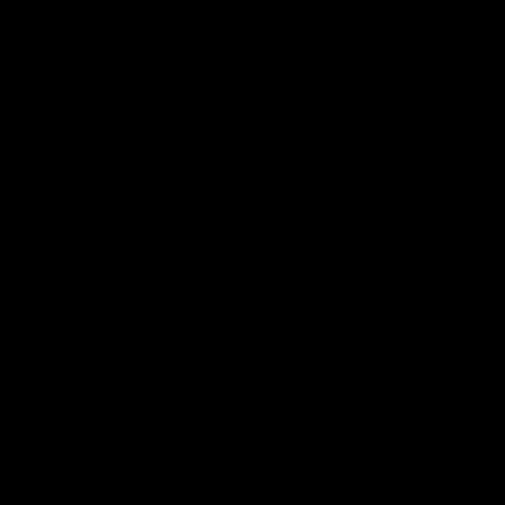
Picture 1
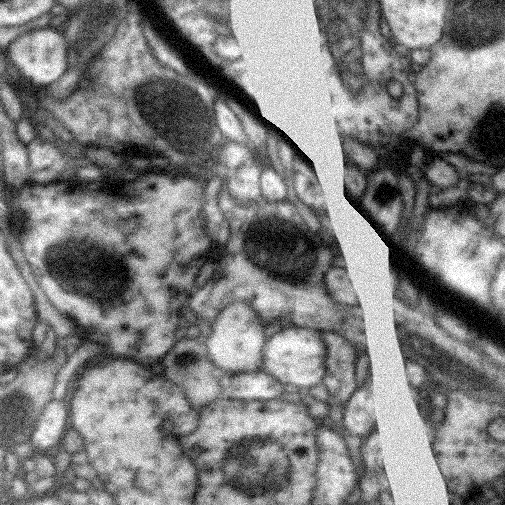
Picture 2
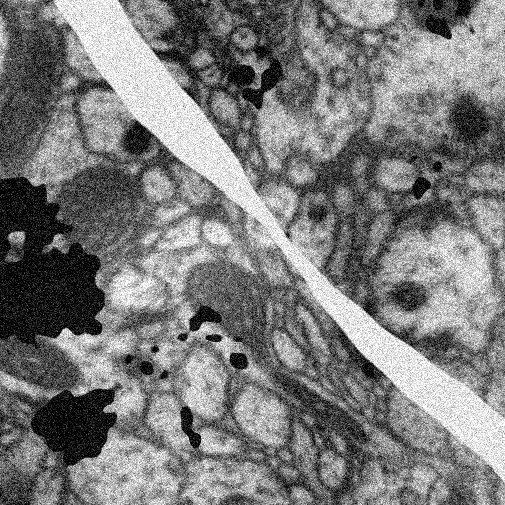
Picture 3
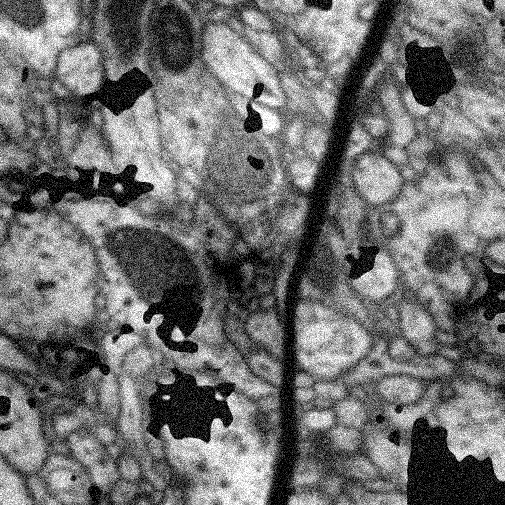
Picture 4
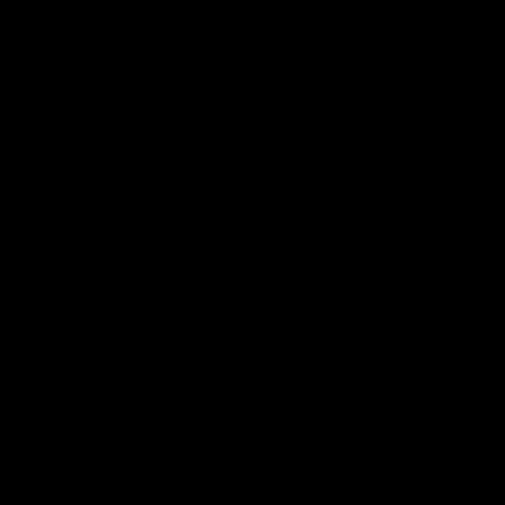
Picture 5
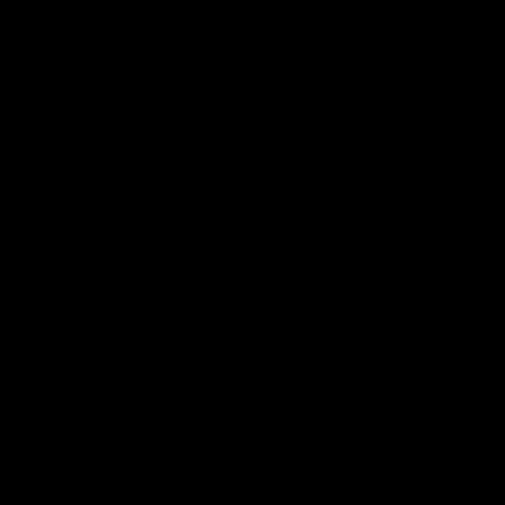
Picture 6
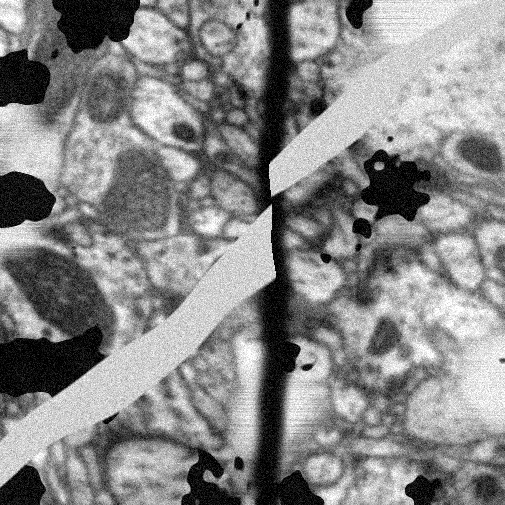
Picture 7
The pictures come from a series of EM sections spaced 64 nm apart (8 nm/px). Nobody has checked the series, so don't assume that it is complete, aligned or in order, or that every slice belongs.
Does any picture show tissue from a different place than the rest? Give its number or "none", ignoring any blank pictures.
none

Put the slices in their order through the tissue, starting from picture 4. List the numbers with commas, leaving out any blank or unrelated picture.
4, 7, 3, 2

